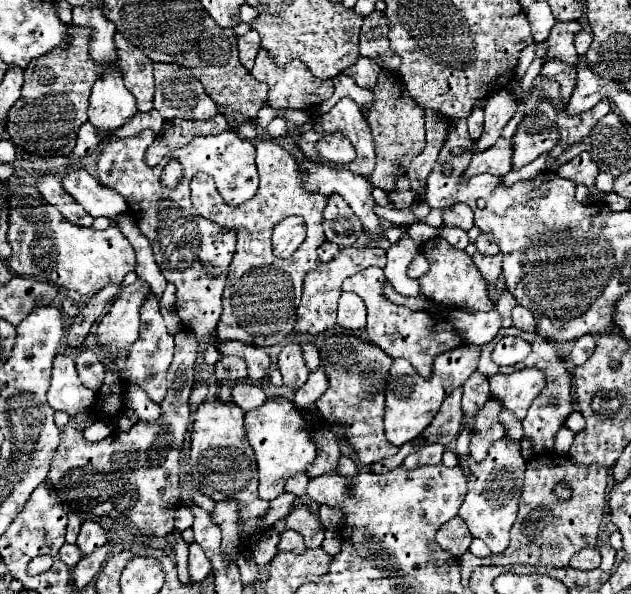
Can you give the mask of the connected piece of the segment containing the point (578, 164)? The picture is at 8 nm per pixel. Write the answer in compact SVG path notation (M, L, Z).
M583 152L581 158L569 160L567 164L559 166L559 170L557 170L557 176L567 178L567 180L571 180L571 182L575 182L575 184L585 184L585 186L591 190L593 198L595 198L597 202L603 202L603 200L605 200L605 194L599 192L597 186L595 186L597 174L599 174L599 168L597 168L597 164L591 160L591 156L589 156L587 152Z

